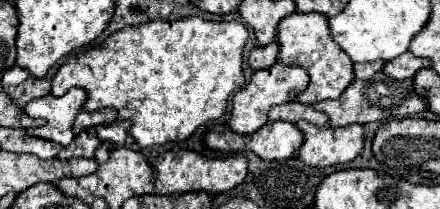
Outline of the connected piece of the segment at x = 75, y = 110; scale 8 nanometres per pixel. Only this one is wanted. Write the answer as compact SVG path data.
M69 88L61 98L47 94L47 96L27 102L23 106L23 112L29 118L45 120L43 126L29 128L27 134L57 142L61 146L69 146L71 140L75 138L75 134L71 132L73 118L81 112L85 98L87 98L87 94L81 88Z

